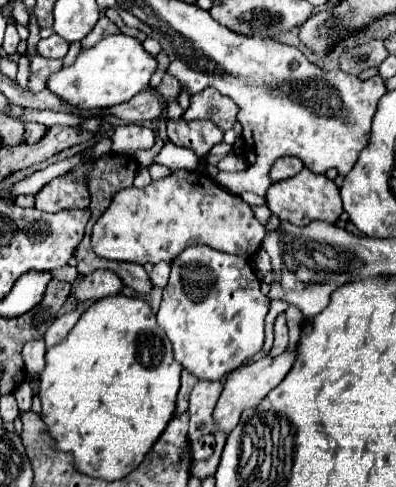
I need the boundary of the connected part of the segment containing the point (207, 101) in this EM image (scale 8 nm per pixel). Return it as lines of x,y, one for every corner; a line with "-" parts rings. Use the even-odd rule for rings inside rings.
205,88
203,92
191,96
190,106
182,118
186,121
209,118
221,130
229,130
237,122
237,112
239,108
233,100
221,96
219,92
215,92
215,88

